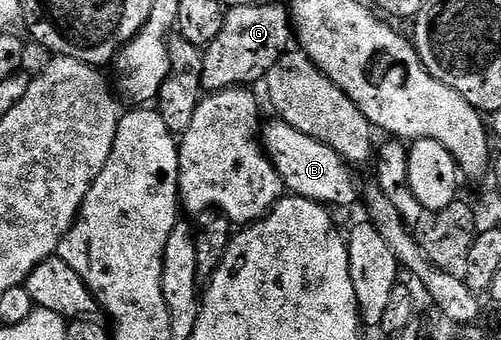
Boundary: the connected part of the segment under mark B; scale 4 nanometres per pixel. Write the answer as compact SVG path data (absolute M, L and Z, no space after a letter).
M273 120L262 130L262 145L268 159L284 180L284 189L289 195L319 202L325 207L352 206L362 194L362 186L356 183L357 171L344 162L338 152L303 135L296 128L281 120Z

